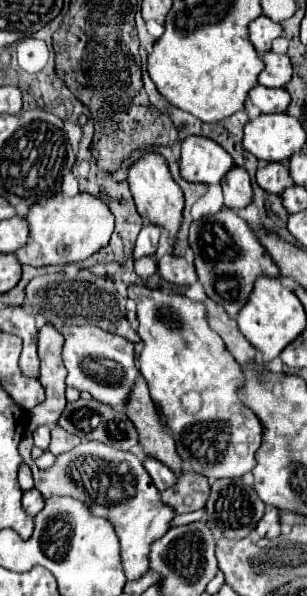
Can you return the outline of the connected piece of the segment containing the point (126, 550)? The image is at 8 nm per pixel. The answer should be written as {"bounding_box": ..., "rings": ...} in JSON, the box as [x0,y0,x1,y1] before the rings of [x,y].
{"bounding_box":[27,442,175,580],"rings":[[[81,442],[73,450],[59,454],[55,464],[47,470],[39,470],[31,460],[27,460],[27,464],[33,470],[35,488],[45,498],[69,496],[81,500],[85,506],[89,504],[93,516],[113,524],[127,580],[137,580],[147,572],[149,546],[169,530],[169,522],[175,514],[161,502],[159,490],[153,486],[141,460],[133,452],[115,450],[103,442]]]}

